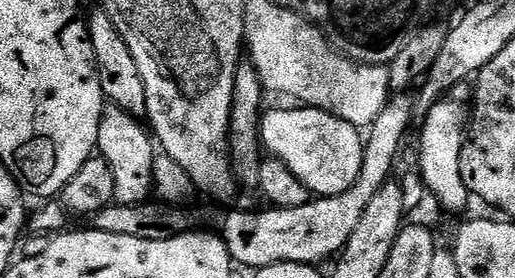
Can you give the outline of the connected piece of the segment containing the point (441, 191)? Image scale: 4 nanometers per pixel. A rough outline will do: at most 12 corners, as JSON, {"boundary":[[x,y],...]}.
{"boundary":[[470,85],[425,115],[418,173],[447,210],[469,201],[461,148]]}

